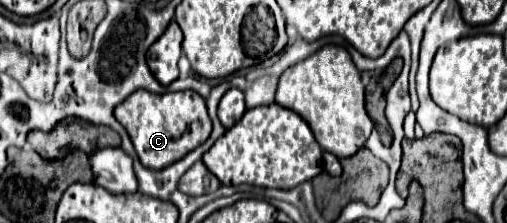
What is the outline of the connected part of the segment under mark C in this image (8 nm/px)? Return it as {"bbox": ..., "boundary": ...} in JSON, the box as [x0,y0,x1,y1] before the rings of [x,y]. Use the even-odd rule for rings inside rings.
{"bbox":[115,89,211,169],"boundary":[[[139,89],[131,93],[119,107],[115,107],[117,121],[127,129],[137,157],[147,169],[165,169],[185,157],[189,151],[207,141],[211,133],[211,119],[207,115],[205,99],[195,91],[177,93],[149,93]]]}

